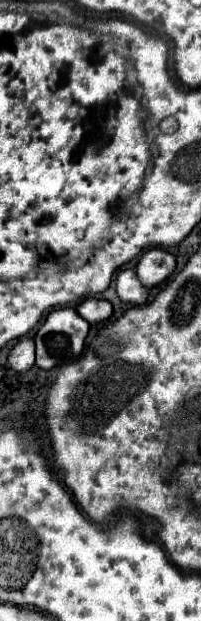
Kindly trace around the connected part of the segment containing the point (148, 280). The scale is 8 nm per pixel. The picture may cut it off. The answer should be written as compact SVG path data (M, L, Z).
M163 248L147 250L137 264L137 276L145 288L153 288L165 282L173 274L173 270L175 270L175 256Z

